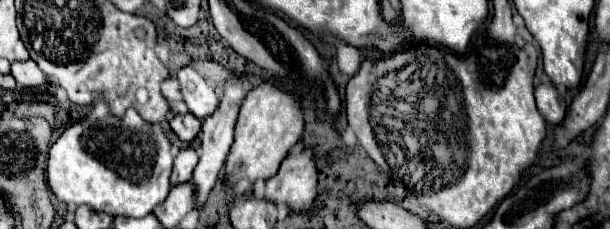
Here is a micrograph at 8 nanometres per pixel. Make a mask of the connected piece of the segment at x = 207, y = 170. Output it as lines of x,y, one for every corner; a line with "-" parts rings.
229,78
225,82
225,94
221,98
221,104
219,108
205,118
203,122
203,128
201,128
201,148
199,148
199,154
201,154
201,160
193,172
193,180
195,186
197,186
197,208
203,206
203,202
207,200
215,180
217,180
217,172
219,168
223,166
227,154
229,154
229,148
233,144
233,128
235,128
235,122
237,122
237,114
239,114
239,108
241,108
241,102
245,100
245,94
247,94
247,88
243,86
243,82
239,78

